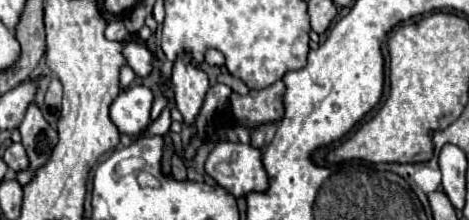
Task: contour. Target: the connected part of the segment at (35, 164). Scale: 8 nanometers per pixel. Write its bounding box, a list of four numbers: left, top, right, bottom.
[17,101,57,185]

